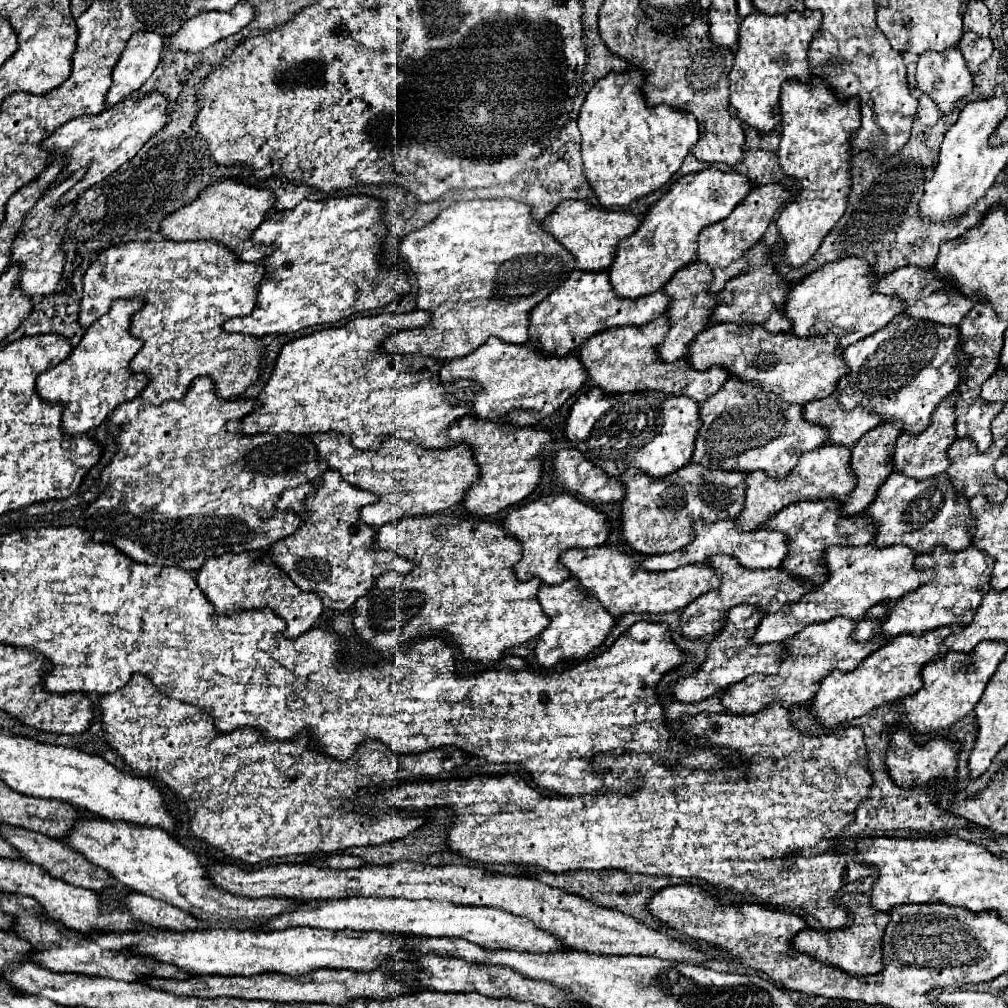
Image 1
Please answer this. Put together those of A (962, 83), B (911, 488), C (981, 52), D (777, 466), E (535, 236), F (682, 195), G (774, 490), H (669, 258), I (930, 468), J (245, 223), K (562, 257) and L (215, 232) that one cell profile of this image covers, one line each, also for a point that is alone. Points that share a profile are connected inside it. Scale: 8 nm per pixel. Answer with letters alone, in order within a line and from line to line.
A
B
C
D
E K
F H
G
I
J L

